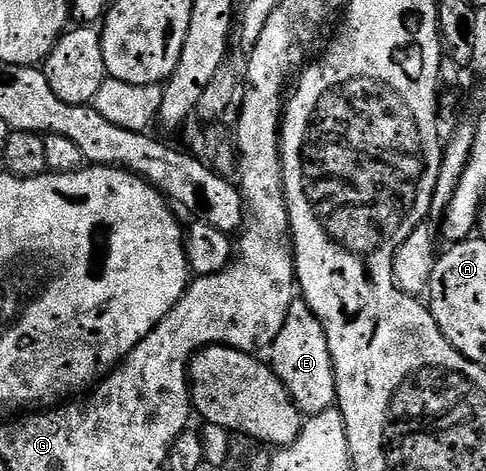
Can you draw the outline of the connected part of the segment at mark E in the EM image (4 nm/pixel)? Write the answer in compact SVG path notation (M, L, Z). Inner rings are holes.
M303 297L292 299L286 324L282 324L282 332L278 332L270 350L273 350L271 361L274 363L274 373L283 382L288 397L296 403L296 409L301 415L324 414L331 406L333 409L337 405L338 379L332 345L328 342L324 325L318 320L318 316L314 316Z

